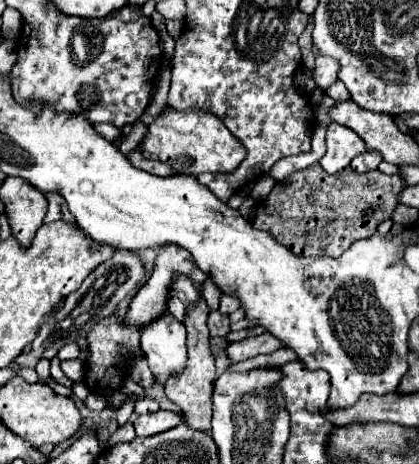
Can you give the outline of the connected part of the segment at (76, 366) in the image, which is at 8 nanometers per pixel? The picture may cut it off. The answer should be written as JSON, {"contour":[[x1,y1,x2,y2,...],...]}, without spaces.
{"contour":[[69,359,69,361,61,361,61,371,65,373,65,377,69,377,71,381,81,381,83,379,83,363,79,359]]}

